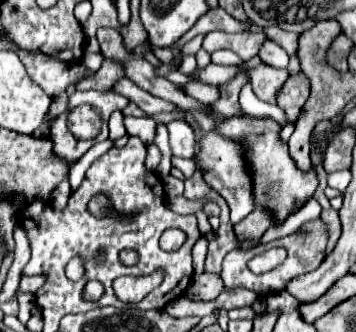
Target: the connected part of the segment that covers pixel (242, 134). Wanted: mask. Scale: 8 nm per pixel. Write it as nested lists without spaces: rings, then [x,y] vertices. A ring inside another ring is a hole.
[[[228,118],[216,124],[220,134],[226,136],[228,140],[248,140],[250,148],[246,150],[246,158],[250,160],[250,168],[252,168],[252,178],[254,178],[254,196],[256,196],[256,206],[264,206],[270,212],[276,214],[276,220],[282,222],[290,208],[298,202],[298,204],[306,204],[316,186],[318,186],[318,178],[314,174],[314,170],[302,172],[294,166],[294,160],[288,154],[288,146],[284,142],[280,142],[278,132],[280,126],[266,118],[266,120],[250,120],[250,118]]]

